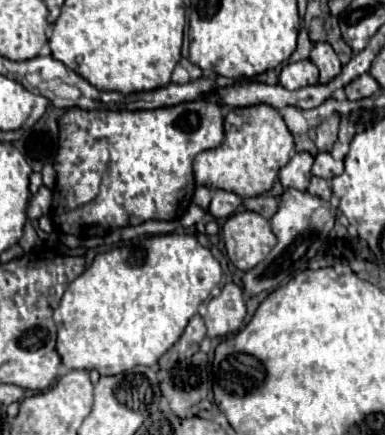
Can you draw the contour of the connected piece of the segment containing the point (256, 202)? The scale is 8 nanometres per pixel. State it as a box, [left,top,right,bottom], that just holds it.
[243,196,277,218]

